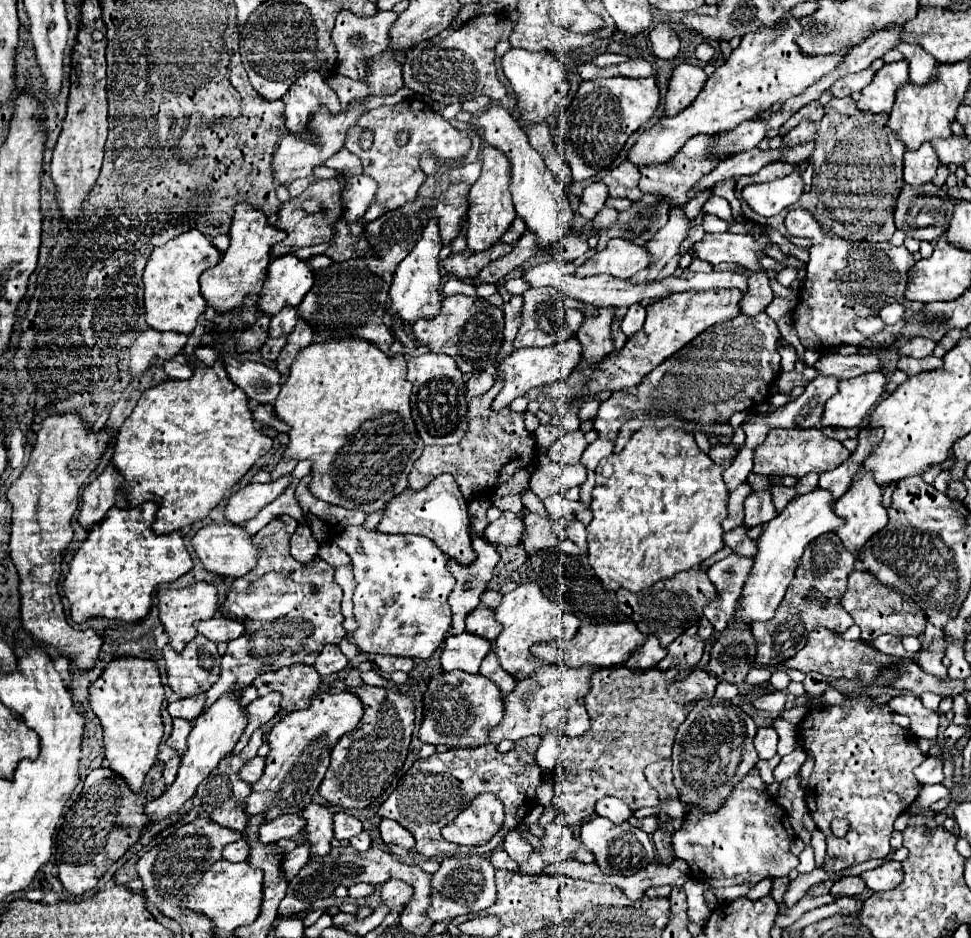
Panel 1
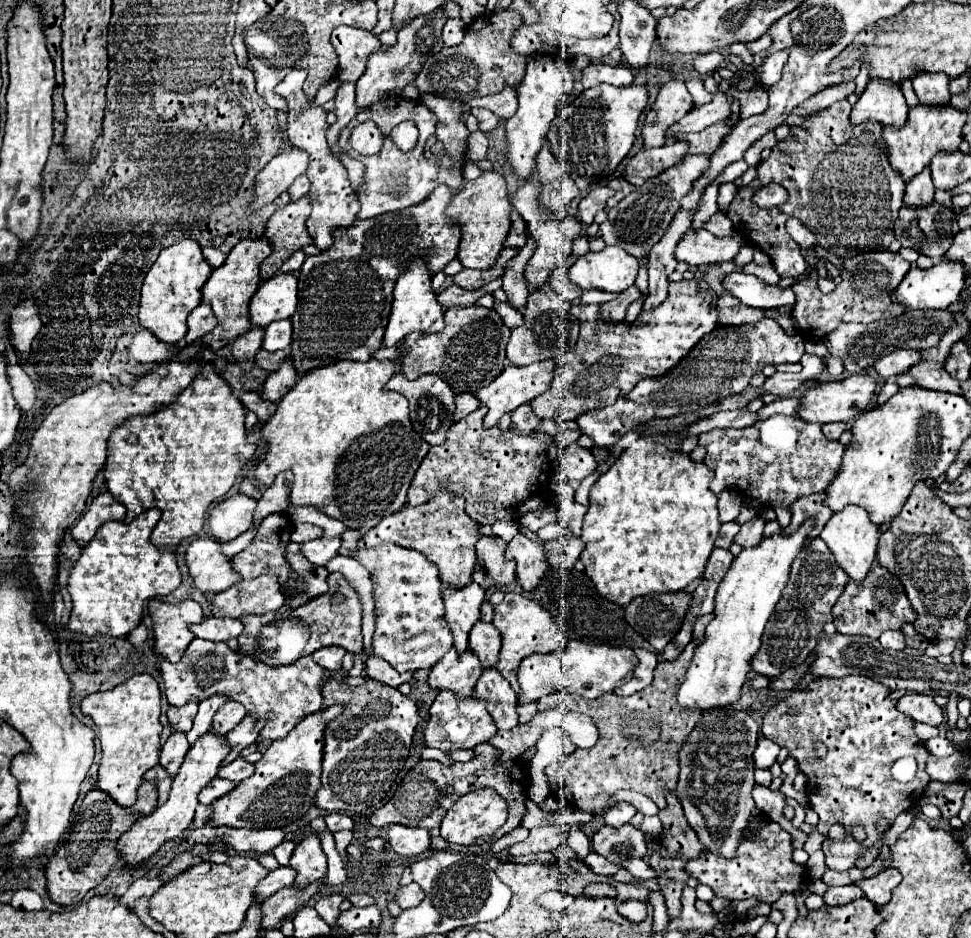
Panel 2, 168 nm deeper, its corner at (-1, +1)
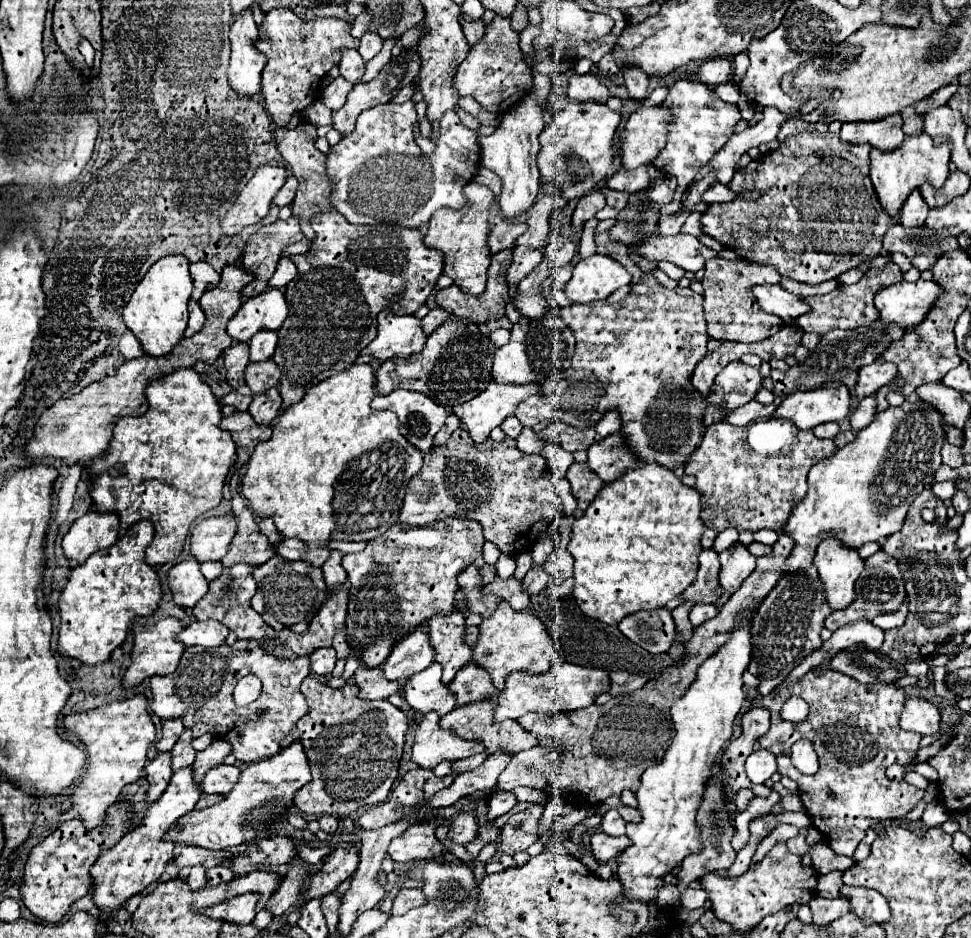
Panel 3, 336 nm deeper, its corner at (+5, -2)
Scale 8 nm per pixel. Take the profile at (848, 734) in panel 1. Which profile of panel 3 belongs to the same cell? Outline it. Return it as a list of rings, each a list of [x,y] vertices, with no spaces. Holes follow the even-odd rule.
[[[813,668],[799,684],[795,684],[791,688],[781,688],[779,692],[771,692],[765,698],[757,696],[755,704],[757,702],[771,712],[771,728],[767,734],[763,734],[757,740],[759,746],[777,756],[779,774],[789,776],[799,784],[799,798],[801,798],[813,826],[823,834],[823,838],[827,840],[827,844],[831,846],[831,850],[835,854],[853,856],[857,844],[865,838],[865,832],[869,830],[871,824],[875,824],[879,820],[905,816],[923,798],[921,788],[911,786],[905,780],[895,782],[895,780],[887,778],[887,774],[885,774],[889,764],[895,764],[895,762],[903,764],[903,766],[911,764],[919,750],[921,736],[899,728],[899,716],[901,716],[903,702],[905,702],[903,688],[899,688],[895,684],[859,684],[857,680],[853,680],[851,676],[845,676],[841,672],[831,672],[827,668]],[[791,696],[801,696],[809,704],[809,716],[803,722],[785,722],[779,716],[783,702],[789,700]],[[799,738],[809,738],[815,746],[815,752],[819,754],[821,766],[815,776],[805,776],[799,770],[795,770],[791,764],[791,746]]]

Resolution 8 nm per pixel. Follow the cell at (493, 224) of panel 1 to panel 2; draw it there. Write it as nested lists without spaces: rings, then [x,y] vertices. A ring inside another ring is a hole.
[[[483,171],[481,177],[477,177],[475,181],[467,181],[463,185],[463,189],[453,197],[451,205],[447,207],[449,219],[461,229],[457,259],[463,263],[463,267],[489,269],[495,265],[511,227],[509,213],[511,213],[511,203],[507,197],[507,185],[499,173]]]

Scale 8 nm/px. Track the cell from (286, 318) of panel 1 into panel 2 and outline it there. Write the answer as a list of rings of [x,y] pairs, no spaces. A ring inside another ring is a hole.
[[[283,319],[277,323],[271,323],[265,329],[263,337],[263,349],[267,351],[277,351],[277,349],[287,349],[291,345],[291,321]]]

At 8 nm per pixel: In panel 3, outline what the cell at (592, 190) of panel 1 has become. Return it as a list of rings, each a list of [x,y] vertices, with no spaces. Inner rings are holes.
[[[591,192],[583,198],[579,198],[577,208],[573,212],[573,226],[583,226],[589,218],[593,218],[601,208],[605,206],[603,192]]]

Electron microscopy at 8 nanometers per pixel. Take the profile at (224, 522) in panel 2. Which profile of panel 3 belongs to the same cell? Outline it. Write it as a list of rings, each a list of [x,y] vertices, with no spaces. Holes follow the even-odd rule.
[[[233,512],[201,520],[191,532],[191,554],[199,560],[221,560],[237,532],[237,516]]]

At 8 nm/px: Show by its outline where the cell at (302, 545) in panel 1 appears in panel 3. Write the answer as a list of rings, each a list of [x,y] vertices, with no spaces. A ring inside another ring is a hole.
[[[273,556],[261,568],[257,566],[253,570],[253,578],[259,584],[257,594],[251,600],[253,610],[261,614],[261,618],[275,628],[275,632],[281,632],[285,628],[303,634],[311,622],[311,618],[317,614],[321,604],[327,598],[327,586],[323,572],[319,568],[313,568],[311,564],[299,560],[299,562],[289,562],[281,556]]]

